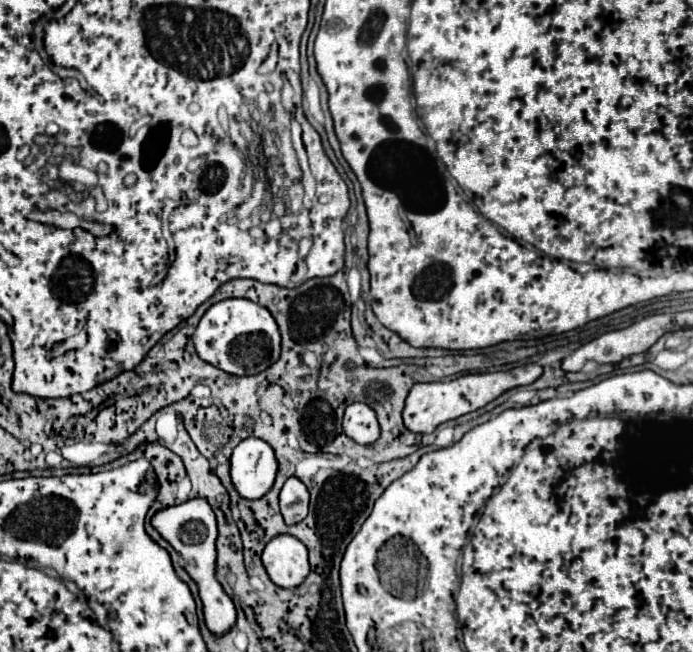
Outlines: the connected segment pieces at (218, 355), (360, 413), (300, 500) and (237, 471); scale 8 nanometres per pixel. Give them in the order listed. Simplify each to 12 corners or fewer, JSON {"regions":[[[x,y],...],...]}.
{"regions":[[[249,299],[207,309],[197,355],[257,375],[279,359],[271,313]],[[365,403],[345,409],[343,431],[355,443],[377,441],[377,417]],[[289,477],[279,505],[287,525],[307,517],[307,487]],[[249,437],[233,449],[231,479],[241,497],[273,487],[271,445]]]}

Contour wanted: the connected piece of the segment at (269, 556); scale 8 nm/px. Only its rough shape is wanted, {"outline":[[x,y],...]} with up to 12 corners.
{"outline":[[277,535],[263,549],[263,567],[279,587],[309,575],[307,547]]}

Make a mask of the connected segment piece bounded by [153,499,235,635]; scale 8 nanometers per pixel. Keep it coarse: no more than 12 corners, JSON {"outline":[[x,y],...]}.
{"outline":[[205,499],[167,507],[153,527],[187,561],[205,623],[235,625],[215,577],[217,521]]}

